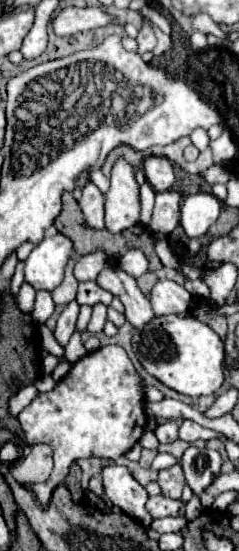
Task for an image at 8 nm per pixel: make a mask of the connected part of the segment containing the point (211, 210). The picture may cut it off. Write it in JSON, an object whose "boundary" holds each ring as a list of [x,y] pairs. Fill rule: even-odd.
{"boundary":[[[214,195],[186,197],[180,211],[180,224],[189,238],[203,236],[220,215],[220,201]]]}

